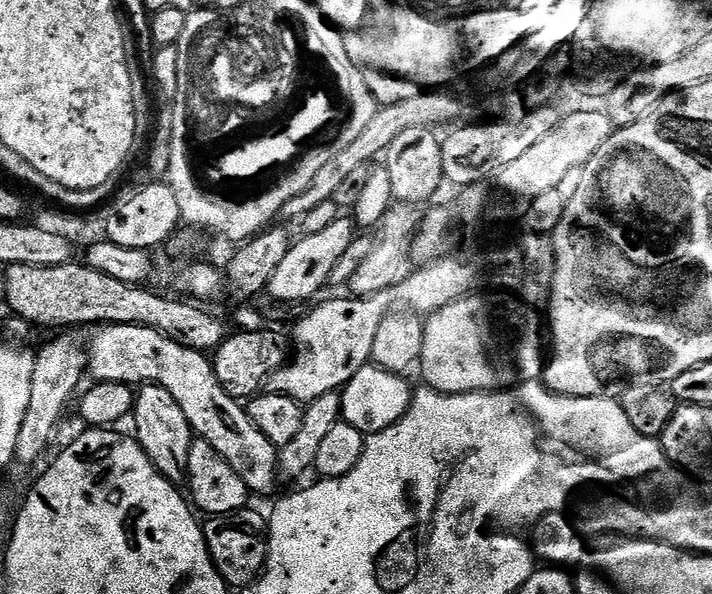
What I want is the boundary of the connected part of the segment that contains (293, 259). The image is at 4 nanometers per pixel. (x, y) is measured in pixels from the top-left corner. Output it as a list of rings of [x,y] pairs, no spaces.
[[[337,218],[330,226],[318,230],[309,236],[301,235],[300,241],[289,247],[288,253],[280,262],[269,277],[266,292],[272,296],[273,301],[281,304],[299,305],[299,300],[308,300],[320,286],[325,282],[330,272],[336,272],[343,256],[349,255],[348,247],[352,244],[353,223],[344,218]]]

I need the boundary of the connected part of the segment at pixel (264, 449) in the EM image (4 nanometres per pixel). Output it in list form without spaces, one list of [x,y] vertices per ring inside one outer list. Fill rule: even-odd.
[[[101,324],[95,329],[96,332],[89,340],[86,340],[86,351],[88,361],[87,371],[91,379],[96,382],[118,382],[129,386],[141,384],[160,384],[168,391],[170,398],[182,406],[182,414],[186,414],[186,422],[191,426],[193,433],[199,439],[210,442],[210,446],[230,466],[238,478],[242,478],[244,485],[248,487],[249,493],[268,492],[276,484],[278,477],[278,448],[271,444],[258,430],[258,426],[252,424],[247,411],[242,407],[241,401],[233,400],[222,390],[222,386],[214,379],[211,359],[205,353],[178,346],[178,342],[170,342],[166,334],[158,330],[150,330],[146,326],[137,324]]]

